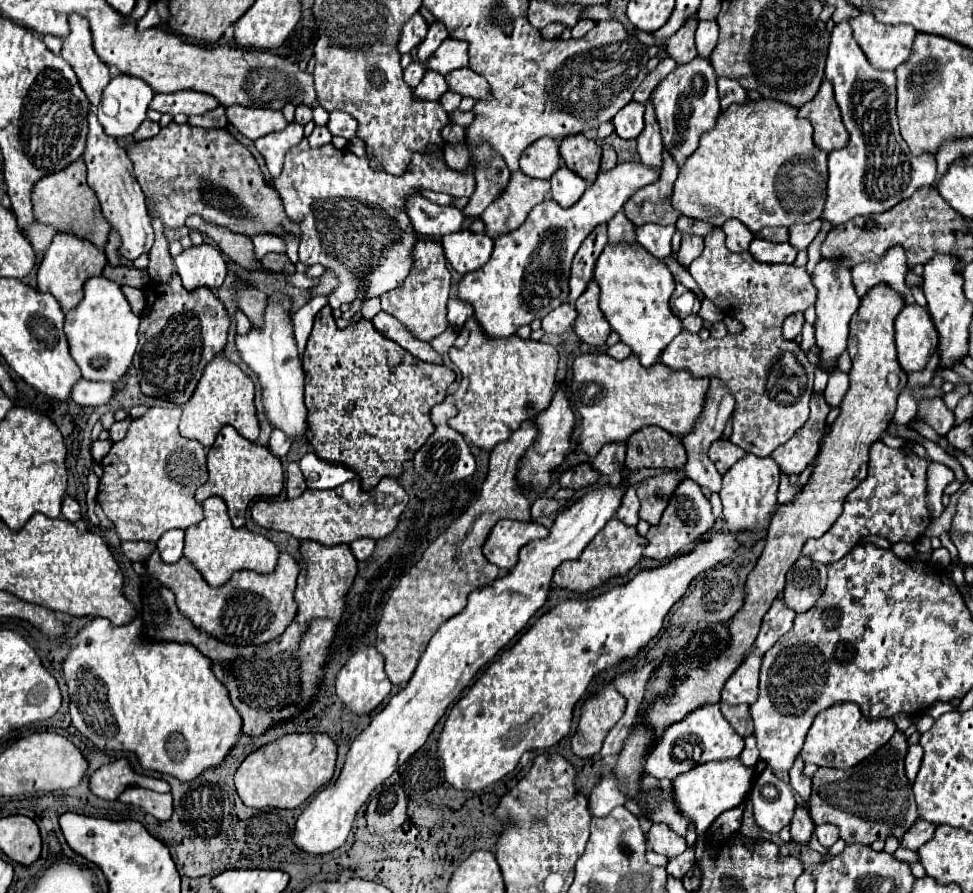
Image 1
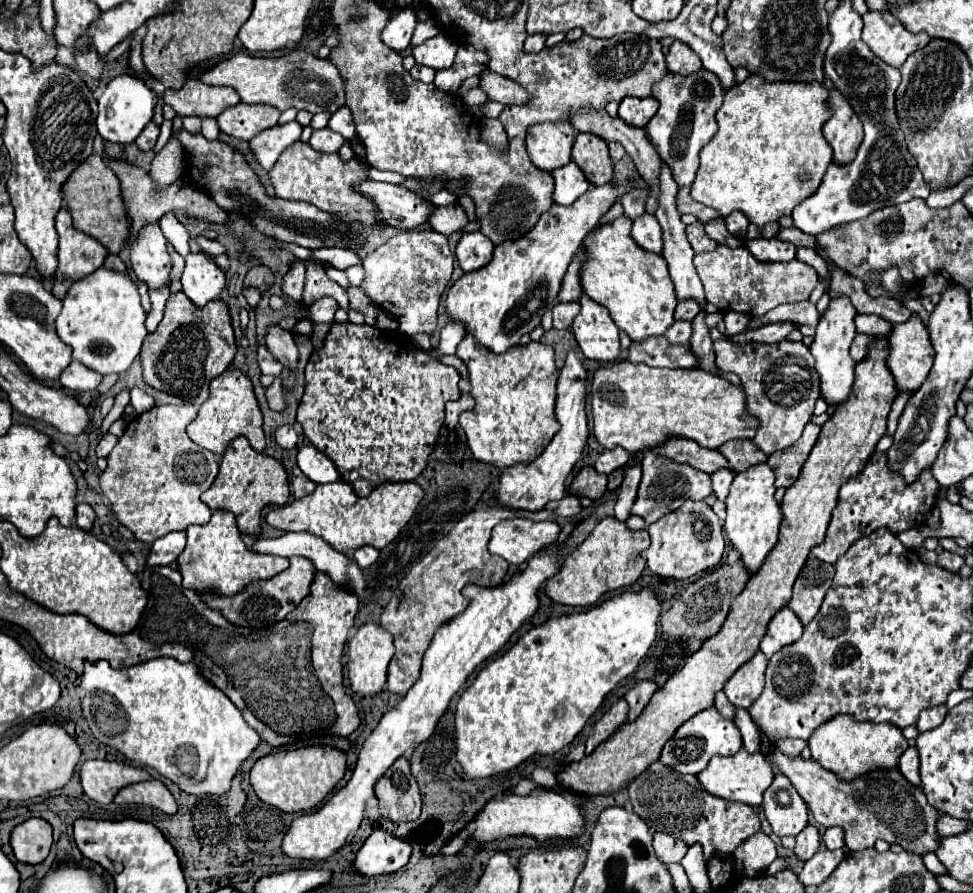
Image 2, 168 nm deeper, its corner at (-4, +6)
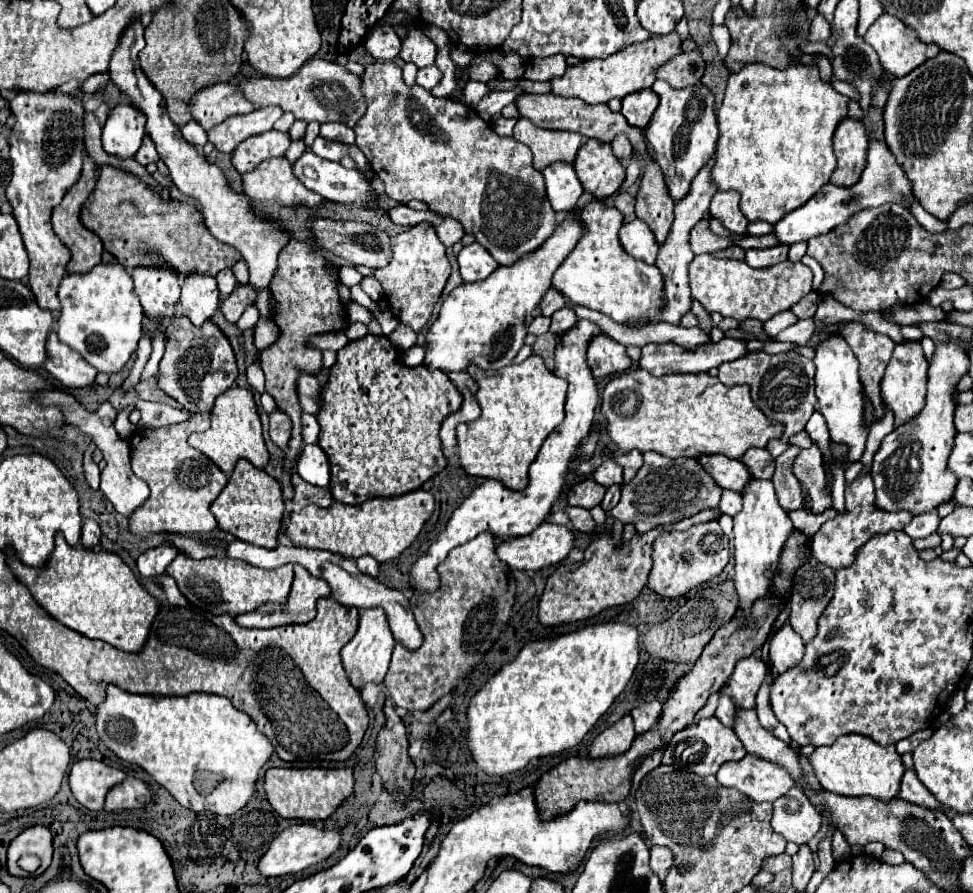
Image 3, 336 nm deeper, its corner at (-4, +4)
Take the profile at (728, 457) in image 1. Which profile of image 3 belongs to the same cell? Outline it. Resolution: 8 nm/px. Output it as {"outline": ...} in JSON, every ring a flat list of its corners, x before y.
{"outline":[[750,449,742,455,742,463,748,467,752,477,770,479,774,473,774,457,766,449]]}

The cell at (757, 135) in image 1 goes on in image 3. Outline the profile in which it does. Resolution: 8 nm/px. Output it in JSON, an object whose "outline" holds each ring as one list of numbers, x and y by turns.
{"outline":[[750,63,746,65,742,71,732,73,728,79,728,87,726,87,726,97,724,103,718,111,718,127,720,127,720,139,718,139,718,151,716,151,716,163,710,171,712,175,712,183,716,185,718,191,736,191,740,195,740,209,744,213,744,217,748,221,768,221,768,223,778,223,784,215,788,215,790,211,798,209,800,205,804,205,820,187,822,183,830,181,832,171,836,169,836,159,832,153,832,133,836,129,836,125,846,117,848,111,848,97,836,93,832,89,830,83,824,83,818,75,818,67,812,65,792,65,786,69,774,69,774,67,766,67,764,63]]}

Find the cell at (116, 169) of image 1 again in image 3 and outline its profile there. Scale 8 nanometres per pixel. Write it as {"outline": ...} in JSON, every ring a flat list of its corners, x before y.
{"outline":[[134,267,130,275,148,317,162,321,174,315,174,305,180,299,180,277,174,267]]}

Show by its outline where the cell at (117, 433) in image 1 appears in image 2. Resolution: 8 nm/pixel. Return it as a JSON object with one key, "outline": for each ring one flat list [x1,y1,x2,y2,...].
{"outline":[[110,433,105,434,105,436,99,441,95,449,97,457,98,458,107,457,114,448,114,445,118,443,118,441,119,441,118,437]]}

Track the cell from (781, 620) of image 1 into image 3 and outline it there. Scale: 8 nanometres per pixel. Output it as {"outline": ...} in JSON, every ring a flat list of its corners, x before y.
{"outline":[[784,623,770,639,770,665,776,673,784,673,792,665,796,665,804,655,804,643,800,635,790,627,790,623]]}

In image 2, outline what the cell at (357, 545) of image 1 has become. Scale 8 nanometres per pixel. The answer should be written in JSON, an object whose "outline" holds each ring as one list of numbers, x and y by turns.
{"outline":[[362,547,362,549,358,549,356,553,354,553,354,559,356,559,356,563,362,567,362,569,366,569,366,567,370,567,370,565,374,565,376,563,376,559,378,559,378,551,374,549,374,547]]}

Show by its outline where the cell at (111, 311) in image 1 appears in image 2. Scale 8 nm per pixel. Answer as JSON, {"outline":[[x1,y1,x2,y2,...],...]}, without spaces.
{"outline":[[106,267,76,281,62,299,62,313,56,319,58,337,72,349,72,359,88,369,108,375,126,371,140,353,146,337,144,311,136,283,126,275]]}

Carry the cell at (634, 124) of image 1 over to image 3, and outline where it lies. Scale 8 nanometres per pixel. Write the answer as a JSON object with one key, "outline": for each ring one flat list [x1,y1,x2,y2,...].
{"outline":[[652,89,636,91,636,93,630,93,622,99,622,111,620,113,630,121,630,125,644,129,650,123,652,113,658,107,658,101,660,99]]}

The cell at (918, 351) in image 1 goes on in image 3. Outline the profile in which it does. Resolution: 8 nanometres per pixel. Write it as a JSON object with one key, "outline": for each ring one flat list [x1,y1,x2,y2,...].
{"outline":[[902,341,894,347,892,359,888,361,886,373,880,383,880,393,890,411,894,411,896,425,906,423,908,419,916,417,920,409,924,407,924,397,926,397,926,371,928,371,928,361,924,357,920,341]]}

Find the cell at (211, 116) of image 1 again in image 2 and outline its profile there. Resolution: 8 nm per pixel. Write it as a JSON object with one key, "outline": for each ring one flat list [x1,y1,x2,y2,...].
{"outline":[[202,119,202,135,204,135,208,141,218,139,220,129,218,129,218,125,216,125,214,119]]}

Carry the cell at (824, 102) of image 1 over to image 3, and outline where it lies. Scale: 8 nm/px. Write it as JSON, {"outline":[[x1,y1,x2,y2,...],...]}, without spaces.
{"outline":[[844,117,832,137,834,155,838,159,838,167,832,173,834,185,854,185,860,179,860,173,866,165,866,149,868,149,868,133,864,121]]}

